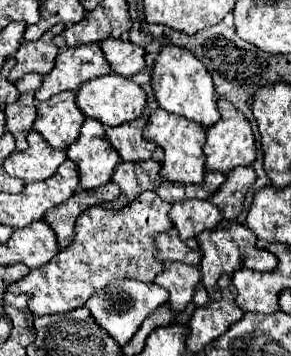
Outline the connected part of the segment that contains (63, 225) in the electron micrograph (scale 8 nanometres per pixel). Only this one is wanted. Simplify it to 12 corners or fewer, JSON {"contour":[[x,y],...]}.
{"contour":[[114,181],[98,189],[80,189],[52,207],[44,219],[56,231],[58,245],[72,243],[82,211],[114,201]]}

